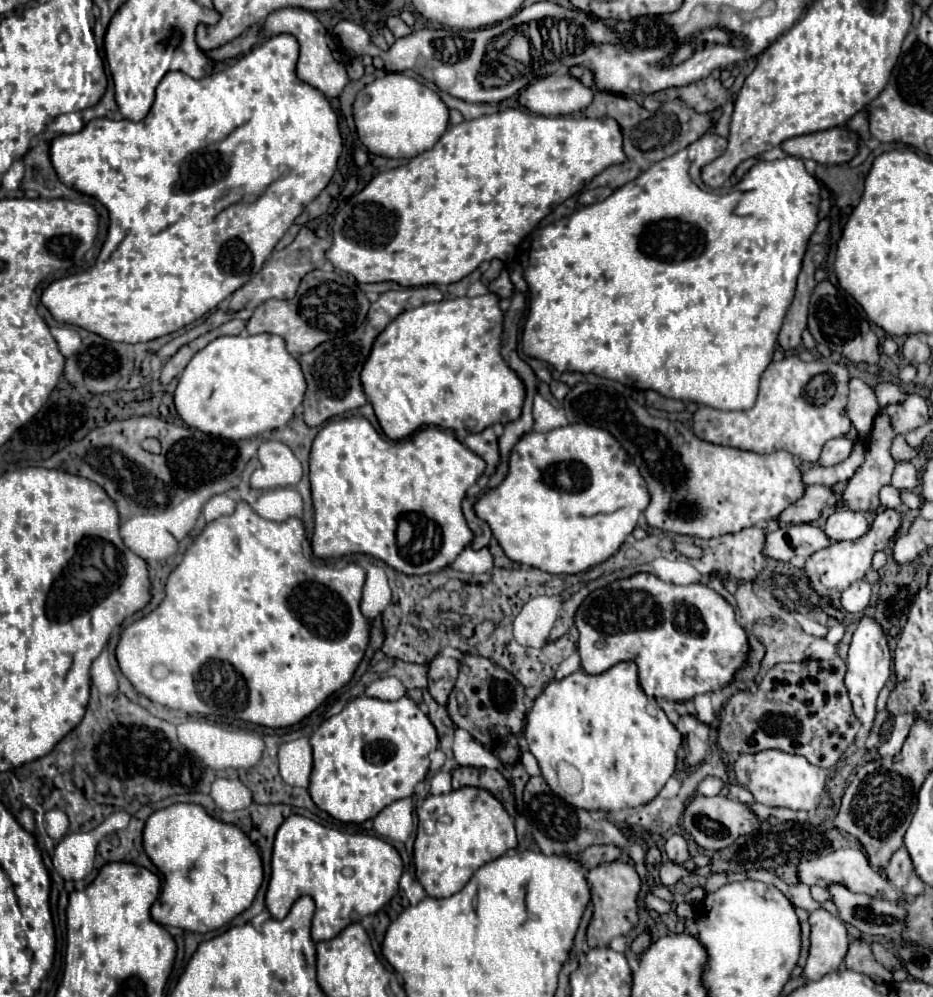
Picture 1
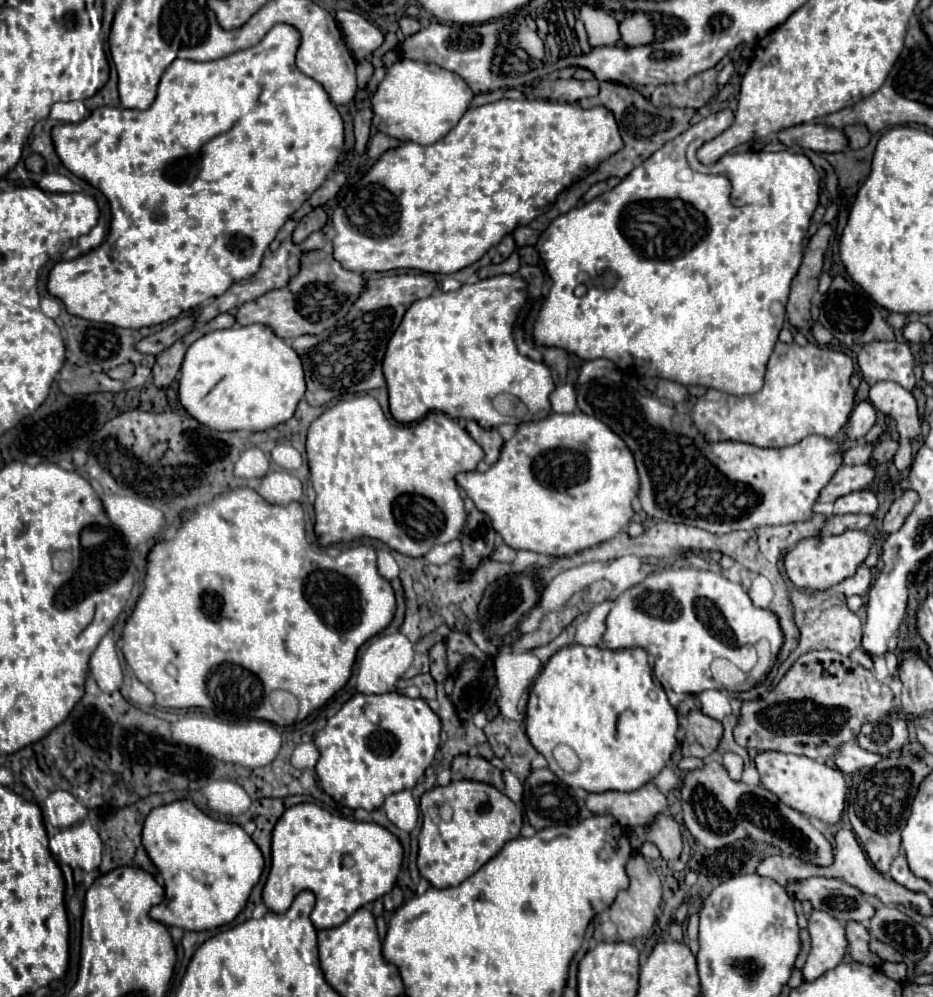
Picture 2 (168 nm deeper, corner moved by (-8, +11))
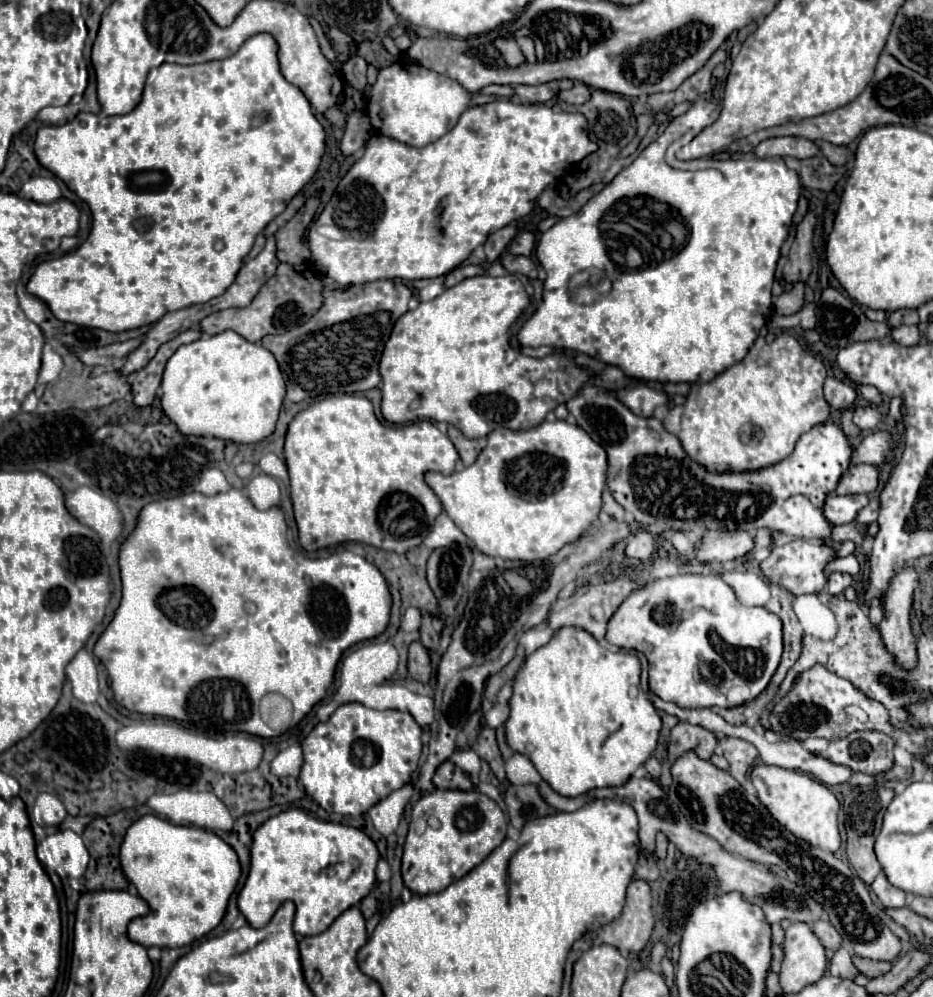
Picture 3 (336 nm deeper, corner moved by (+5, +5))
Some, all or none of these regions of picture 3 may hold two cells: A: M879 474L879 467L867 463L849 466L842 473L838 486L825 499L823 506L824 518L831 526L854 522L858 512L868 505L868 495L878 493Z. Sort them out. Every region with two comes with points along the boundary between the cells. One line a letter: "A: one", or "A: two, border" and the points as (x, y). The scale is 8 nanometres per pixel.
A: two, border (867, 495), (865, 493), (856, 493), (831, 496)

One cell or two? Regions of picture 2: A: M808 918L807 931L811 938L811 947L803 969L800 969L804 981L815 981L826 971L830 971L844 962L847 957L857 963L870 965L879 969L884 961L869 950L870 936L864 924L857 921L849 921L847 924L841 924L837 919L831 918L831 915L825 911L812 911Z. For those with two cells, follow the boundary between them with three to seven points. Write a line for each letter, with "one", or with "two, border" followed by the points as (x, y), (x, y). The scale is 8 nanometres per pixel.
A: two, border (844, 924), (847, 943), (846, 954), (848, 956)

